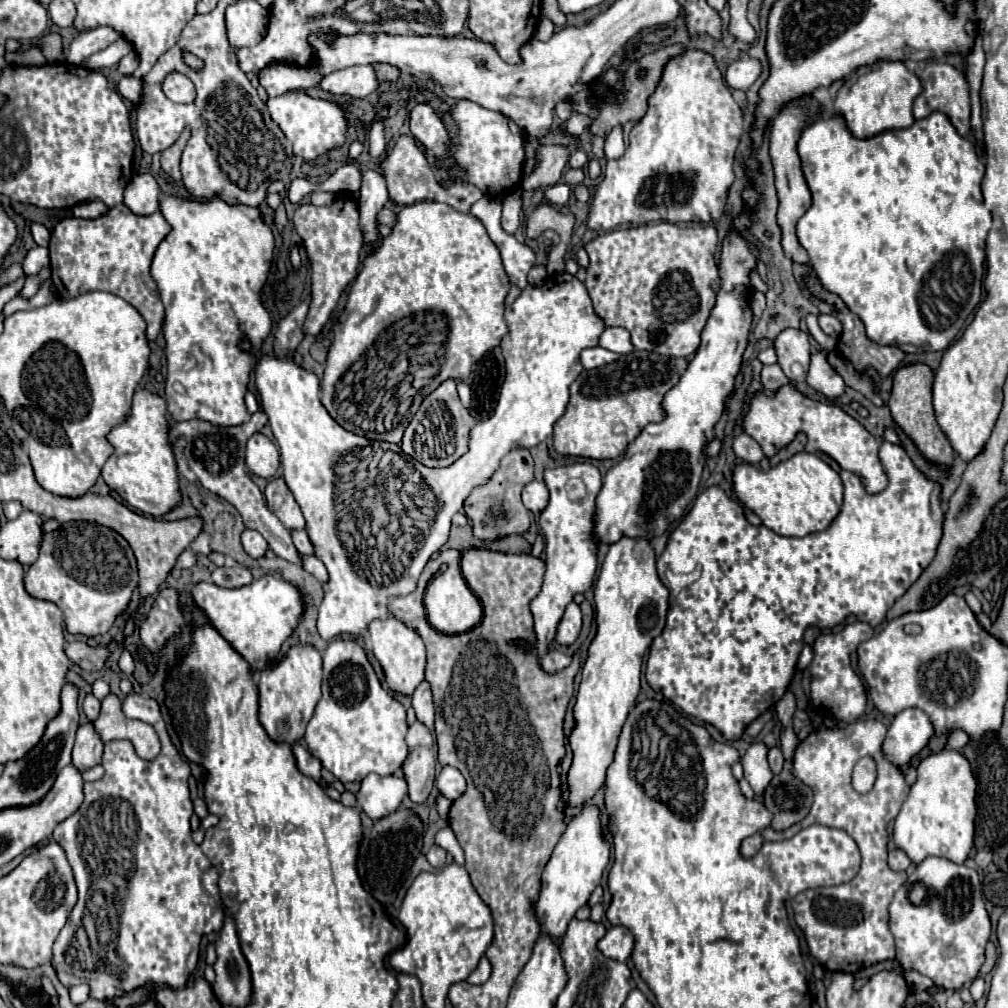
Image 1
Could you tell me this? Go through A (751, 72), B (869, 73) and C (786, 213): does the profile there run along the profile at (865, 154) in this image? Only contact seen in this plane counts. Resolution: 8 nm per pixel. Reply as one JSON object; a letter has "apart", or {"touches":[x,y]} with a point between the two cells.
{"A":"apart","B":{"touches":[872,136]},"C":{"touches":[807,186]}}

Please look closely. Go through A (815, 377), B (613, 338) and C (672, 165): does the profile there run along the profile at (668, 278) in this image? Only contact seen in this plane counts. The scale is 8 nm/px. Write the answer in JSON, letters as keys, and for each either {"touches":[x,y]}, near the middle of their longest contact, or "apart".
{"A":"apart","B":{"touches":[625,330]},"C":{"touches":[638,225]}}

